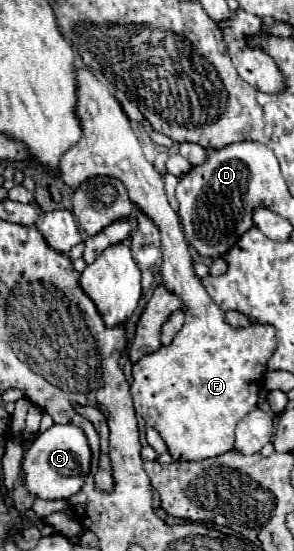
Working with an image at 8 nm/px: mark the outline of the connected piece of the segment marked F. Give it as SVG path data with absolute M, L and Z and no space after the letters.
M79 69L77 71L77 115L81 119L83 137L77 145L73 145L65 157L61 157L59 163L59 177L69 187L79 187L85 179L93 175L109 175L117 177L125 183L129 191L129 199L147 215L153 219L153 223L159 227L161 233L161 251L163 251L163 263L161 263L161 283L167 291L175 293L183 303L185 313L185 325L175 335L171 345L157 349L155 353L139 359L133 365L133 385L131 385L131 397L135 403L135 411L139 417L145 419L149 427L153 427L167 443L169 453L175 461L199 461L207 457L217 457L233 449L235 443L235 425L241 421L251 409L257 407L259 391L263 389L263 375L267 371L267 361L271 359L271 353L275 351L277 337L275 327L267 323L251 323L249 327L231 327L225 323L225 311L213 303L213 299L207 295L201 279L193 271L193 259L189 253L189 245L183 237L181 223L177 213L167 201L165 189L163 189L163 177L155 171L155 167L145 159L141 143L135 135L135 131L129 125L127 115L123 113L119 101L109 93L109 89L89 71Z

